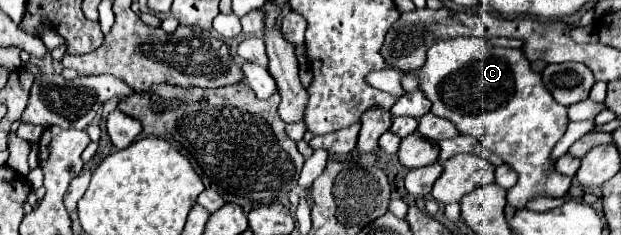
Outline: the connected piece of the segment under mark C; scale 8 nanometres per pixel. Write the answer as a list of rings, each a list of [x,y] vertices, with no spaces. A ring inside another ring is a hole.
[[[453,38],[433,44],[427,52],[427,62],[419,70],[419,88],[431,100],[431,112],[435,116],[451,120],[461,134],[475,136],[487,150],[499,154],[507,166],[511,166],[519,180],[513,188],[507,190],[507,204],[515,210],[525,208],[525,204],[537,196],[561,198],[571,186],[571,178],[559,174],[553,166],[551,150],[561,140],[567,130],[569,116],[567,106],[561,106],[553,100],[549,90],[541,82],[541,74],[531,70],[529,60],[521,50],[499,48],[487,44],[483,38]]]

